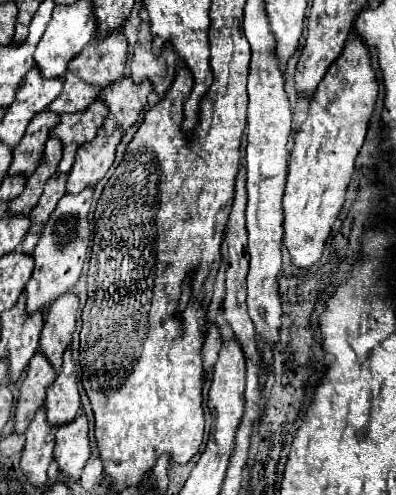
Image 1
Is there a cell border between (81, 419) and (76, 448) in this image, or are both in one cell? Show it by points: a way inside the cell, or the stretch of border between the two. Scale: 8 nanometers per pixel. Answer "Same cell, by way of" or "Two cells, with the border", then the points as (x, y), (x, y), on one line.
Same cell, by way of (81, 434)

